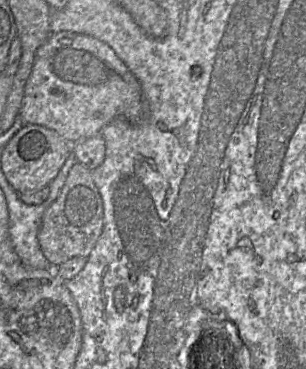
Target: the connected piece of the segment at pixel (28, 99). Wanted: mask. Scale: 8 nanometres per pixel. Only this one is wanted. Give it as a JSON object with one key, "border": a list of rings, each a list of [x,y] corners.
{"border":[[[63,31],[51,33],[37,50],[31,74],[25,84],[20,116],[25,124],[44,126],[75,144],[101,134],[103,128],[114,119],[140,122],[144,112],[145,101],[140,82],[115,51],[94,37]]]}

